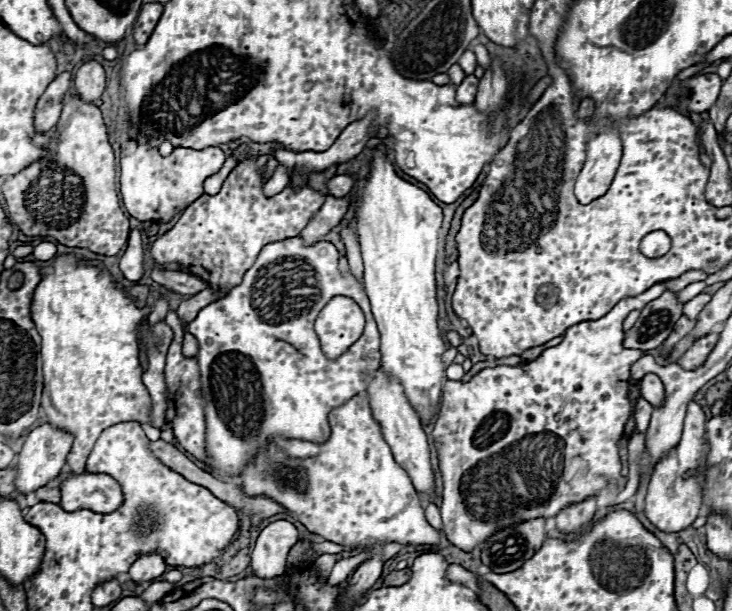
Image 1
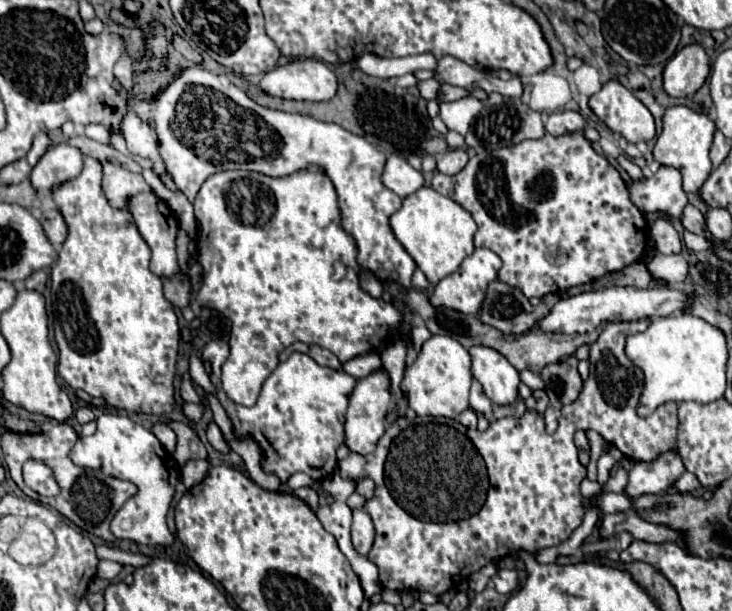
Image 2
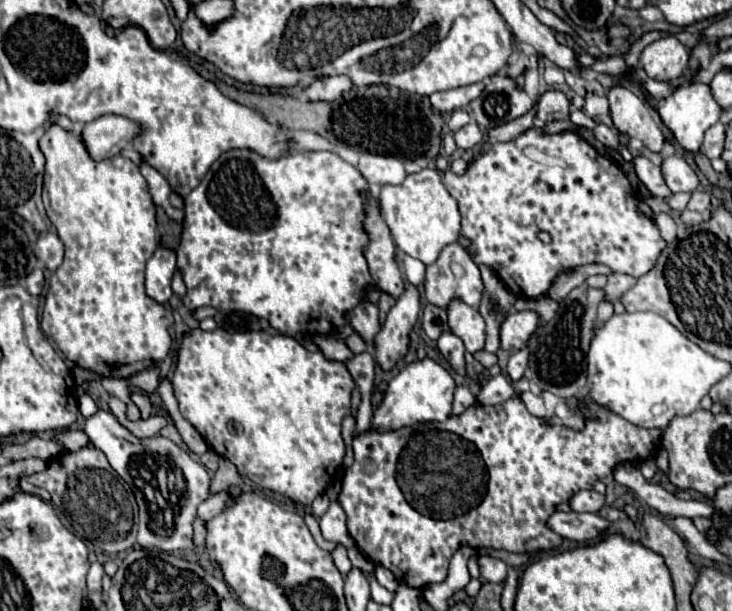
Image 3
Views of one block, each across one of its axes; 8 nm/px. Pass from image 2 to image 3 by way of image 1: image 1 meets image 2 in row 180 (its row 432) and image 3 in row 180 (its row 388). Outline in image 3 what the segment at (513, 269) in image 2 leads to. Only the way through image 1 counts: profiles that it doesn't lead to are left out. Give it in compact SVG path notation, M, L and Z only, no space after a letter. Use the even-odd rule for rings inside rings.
M534 126L504 144L484 142L480 152L468 162L464 174L458 176L452 170L446 170L442 182L458 200L464 220L462 234L470 242L466 252L476 264L494 270L508 290L520 298L546 296L562 270L584 264L606 264L612 272L640 278L656 266L658 256L666 246L654 222L638 210L638 200L626 174L606 156L598 154L576 132L548 134L544 128ZM540 230L550 234L550 244L536 240L536 232Z

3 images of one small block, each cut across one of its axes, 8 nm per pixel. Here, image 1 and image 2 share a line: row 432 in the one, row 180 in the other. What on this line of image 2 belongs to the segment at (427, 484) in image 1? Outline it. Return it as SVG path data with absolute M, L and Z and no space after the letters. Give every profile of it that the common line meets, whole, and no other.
M394 154L386 160L382 182L400 198L406 198L424 186L424 176L420 170L414 170L402 156Z

